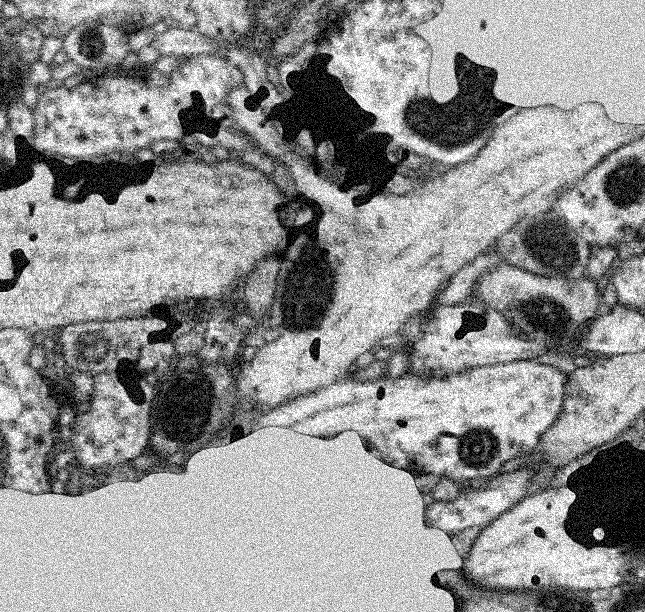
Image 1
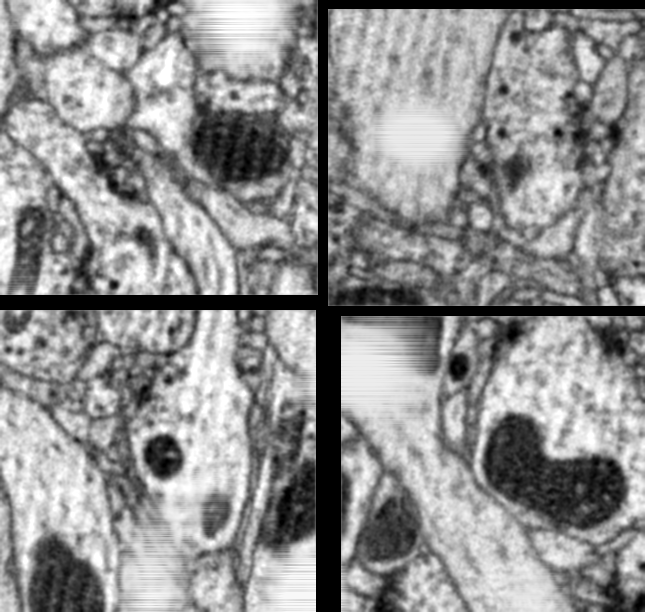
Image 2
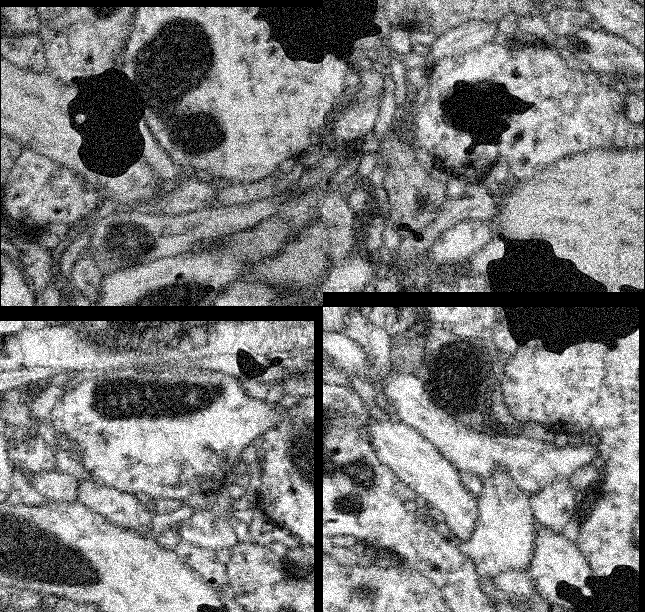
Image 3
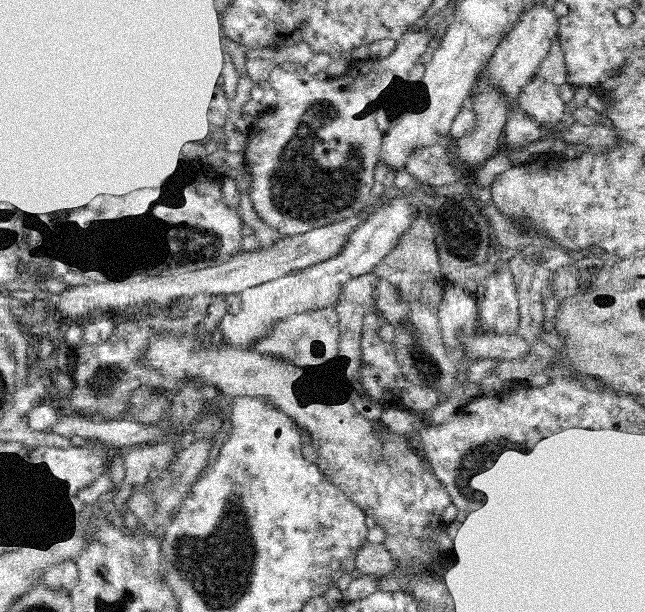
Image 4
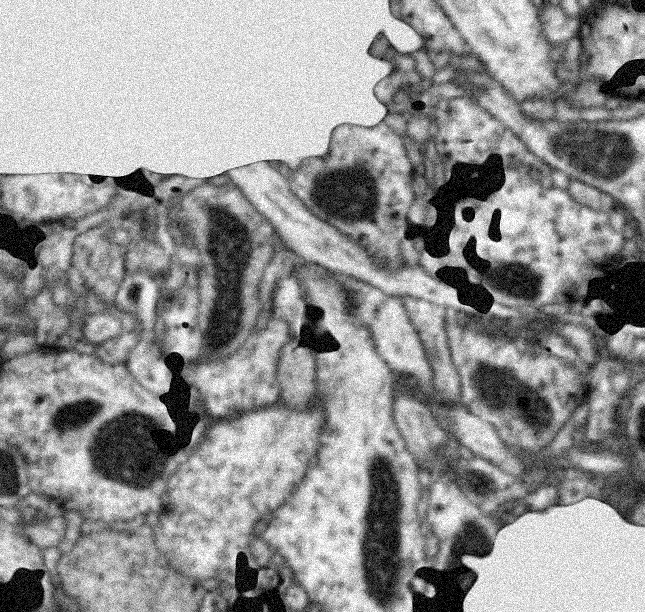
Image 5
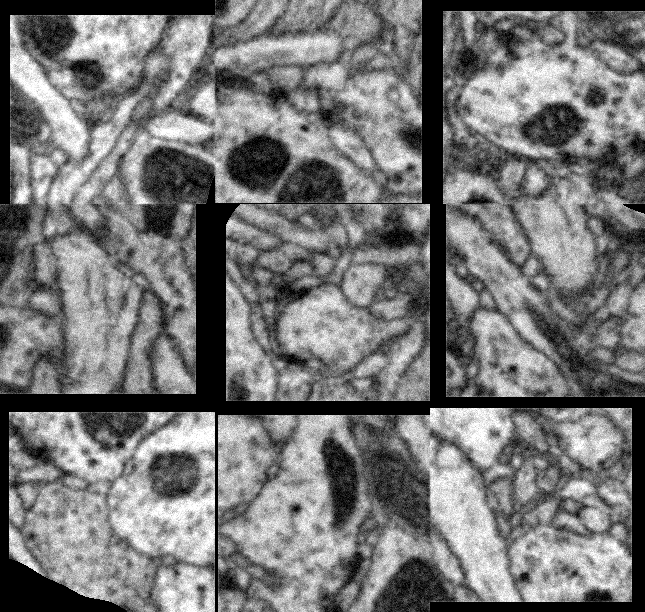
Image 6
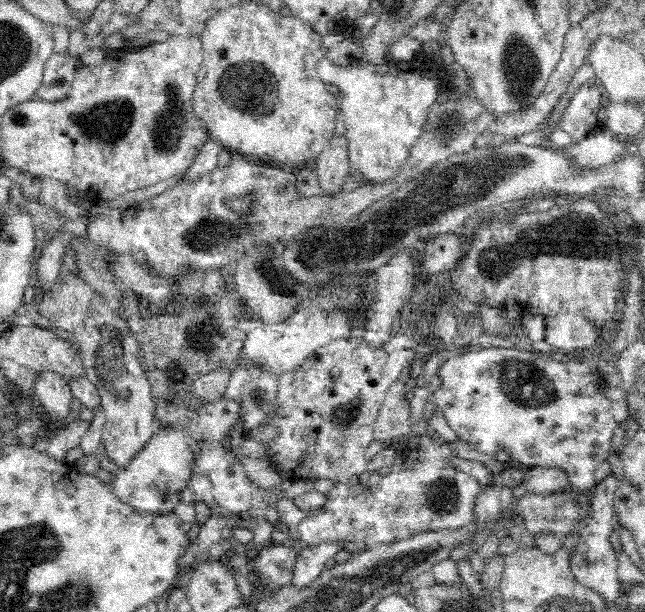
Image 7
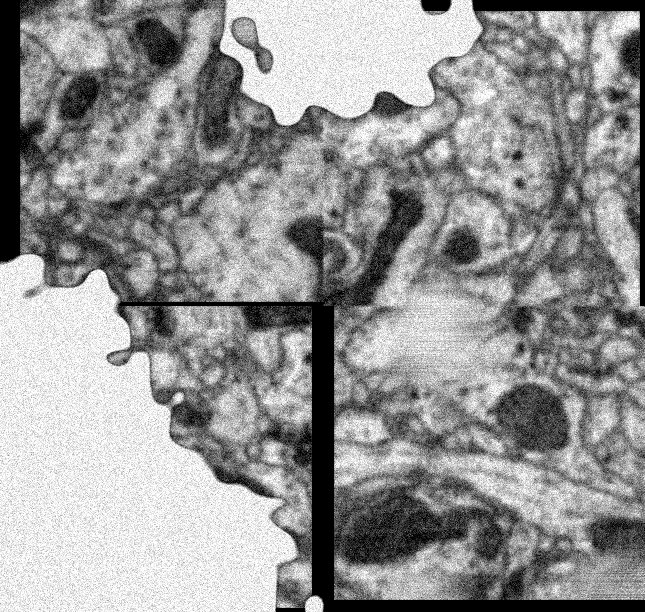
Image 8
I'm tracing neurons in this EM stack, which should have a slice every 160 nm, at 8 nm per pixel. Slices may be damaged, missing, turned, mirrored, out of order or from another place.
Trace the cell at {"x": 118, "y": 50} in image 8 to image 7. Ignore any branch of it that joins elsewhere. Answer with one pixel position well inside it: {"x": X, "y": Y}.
{"x": 209, "y": 388}

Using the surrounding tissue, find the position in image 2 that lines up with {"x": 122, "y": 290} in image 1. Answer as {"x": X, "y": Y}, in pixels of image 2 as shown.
{"x": 356, "y": 117}

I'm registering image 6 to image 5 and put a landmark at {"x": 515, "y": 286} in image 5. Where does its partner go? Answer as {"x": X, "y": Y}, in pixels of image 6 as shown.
{"x": 528, "y": 134}

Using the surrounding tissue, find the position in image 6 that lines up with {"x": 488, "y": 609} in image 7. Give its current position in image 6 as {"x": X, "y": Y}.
{"x": 619, "y": 297}

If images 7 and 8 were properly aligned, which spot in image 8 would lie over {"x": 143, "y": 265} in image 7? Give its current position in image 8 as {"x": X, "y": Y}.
{"x": 495, "y": 276}

